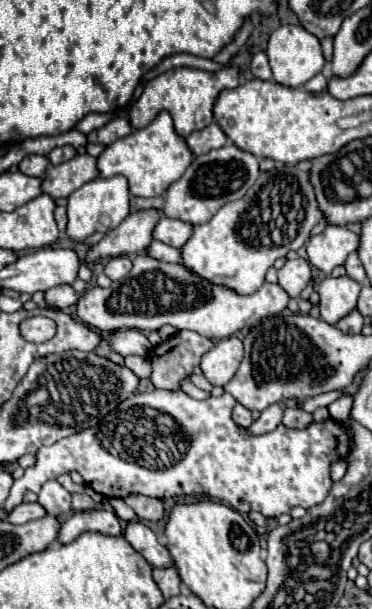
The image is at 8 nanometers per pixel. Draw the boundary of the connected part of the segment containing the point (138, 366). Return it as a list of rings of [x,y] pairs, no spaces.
[[[127,356],[125,358],[125,366],[133,372],[133,374],[137,374],[143,382],[149,378],[149,374],[151,374],[151,364],[149,364],[149,360],[147,358],[143,358],[143,356]]]

